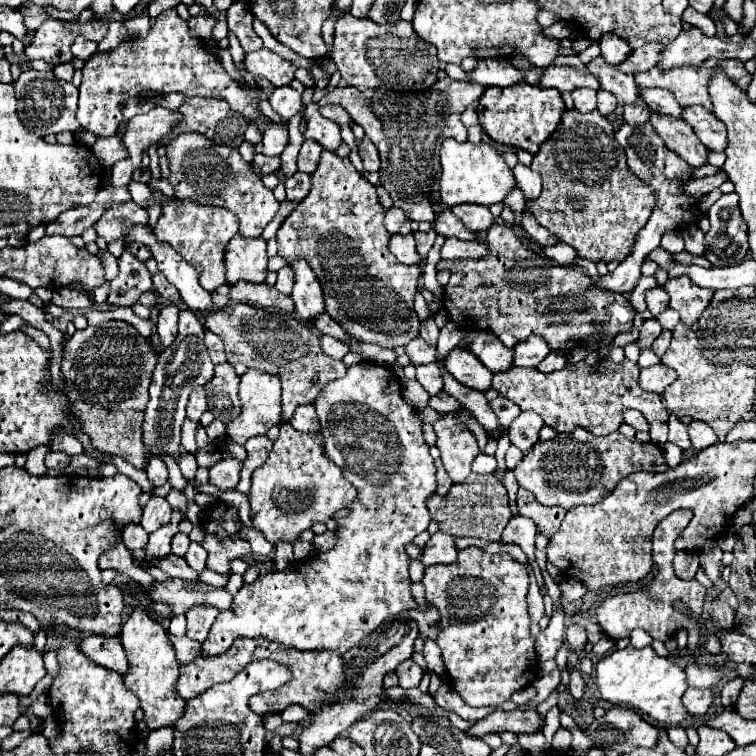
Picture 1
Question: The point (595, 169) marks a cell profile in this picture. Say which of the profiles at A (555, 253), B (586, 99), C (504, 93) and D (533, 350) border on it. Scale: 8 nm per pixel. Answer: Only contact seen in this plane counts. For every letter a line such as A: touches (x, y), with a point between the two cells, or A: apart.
A: touches (571, 246)
B: touches (584, 112)
C: touches (553, 132)
D: apart

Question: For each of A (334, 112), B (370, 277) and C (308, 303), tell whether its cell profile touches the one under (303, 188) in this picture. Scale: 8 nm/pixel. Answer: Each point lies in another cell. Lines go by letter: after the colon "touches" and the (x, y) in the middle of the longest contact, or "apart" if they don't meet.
A: apart
B: touches (309, 189)
C: apart

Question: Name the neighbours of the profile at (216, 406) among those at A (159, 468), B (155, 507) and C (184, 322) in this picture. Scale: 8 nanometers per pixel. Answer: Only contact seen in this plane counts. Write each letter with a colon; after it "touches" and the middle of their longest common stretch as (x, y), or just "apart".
A: apart
B: apart
C: touches (210, 376)

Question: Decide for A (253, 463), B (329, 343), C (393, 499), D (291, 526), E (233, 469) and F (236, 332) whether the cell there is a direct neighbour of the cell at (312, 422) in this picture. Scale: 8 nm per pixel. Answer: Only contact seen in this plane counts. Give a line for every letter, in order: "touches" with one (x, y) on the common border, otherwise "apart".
A: apart
B: apart
C: touches (317, 416)
D: touches (300, 430)
E: apart
F: touches (297, 409)

